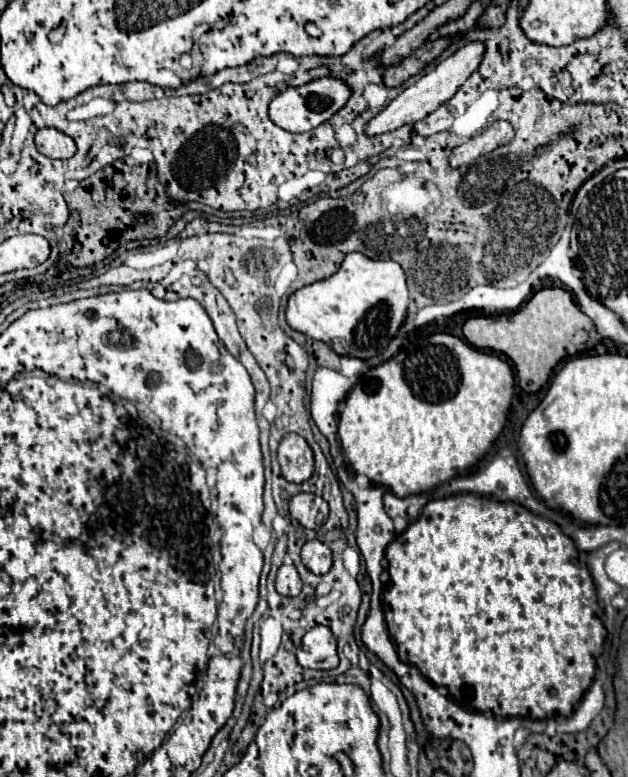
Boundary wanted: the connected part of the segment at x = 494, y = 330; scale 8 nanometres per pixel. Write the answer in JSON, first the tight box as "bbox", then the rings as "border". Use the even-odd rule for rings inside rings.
{"bbox":[463,287,597,393],"border":[[[547,287],[537,291],[519,311],[471,317],[463,325],[463,335],[469,345],[477,349],[505,353],[515,363],[519,387],[527,393],[539,391],[549,381],[551,371],[561,359],[577,355],[583,349],[591,351],[597,339],[593,321],[579,311],[571,293],[561,287]]]}

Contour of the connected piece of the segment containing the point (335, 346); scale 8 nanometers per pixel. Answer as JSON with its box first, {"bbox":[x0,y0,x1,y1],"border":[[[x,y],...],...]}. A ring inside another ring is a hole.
{"bbox":[285,251,409,359],"border":[[[353,251],[345,255],[341,267],[327,279],[315,281],[311,285],[305,285],[303,289],[297,289],[293,295],[289,295],[285,317],[291,329],[301,331],[303,335],[311,339],[319,339],[327,343],[337,355],[349,355],[357,359],[369,359],[379,355],[391,337],[399,331],[405,315],[407,315],[407,303],[409,303],[409,293],[407,293],[407,283],[405,283],[405,273],[399,263],[387,259],[369,259],[361,255],[359,251]]]}

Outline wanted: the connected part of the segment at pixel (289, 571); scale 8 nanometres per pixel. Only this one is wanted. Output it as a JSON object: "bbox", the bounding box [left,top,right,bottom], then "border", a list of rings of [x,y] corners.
{"bbox":[275,565,301,597],"border":[[[281,565],[277,579],[275,579],[275,589],[283,597],[297,597],[301,593],[301,579],[295,569],[295,565]]]}

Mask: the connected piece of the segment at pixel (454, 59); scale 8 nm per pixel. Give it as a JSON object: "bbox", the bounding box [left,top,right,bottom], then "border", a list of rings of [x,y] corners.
{"bbox":[365,41,485,137],"border":[[[469,41],[463,47],[459,47],[453,55],[449,55],[445,61],[441,61],[433,71],[429,71],[427,75],[423,75],[415,85],[407,87],[403,93],[399,93],[389,105],[385,105],[367,125],[365,125],[365,135],[367,137],[375,137],[375,135],[383,135],[389,131],[399,129],[401,125],[407,123],[417,123],[421,119],[425,119],[429,113],[433,113],[435,109],[439,109],[443,103],[447,103],[457,89],[471,77],[471,73],[479,67],[481,59],[485,55],[485,43],[481,41]]]}

